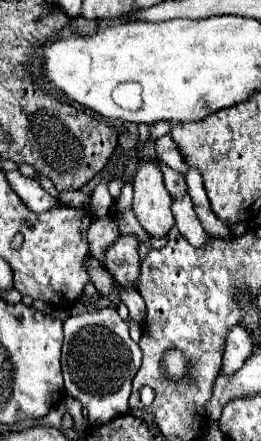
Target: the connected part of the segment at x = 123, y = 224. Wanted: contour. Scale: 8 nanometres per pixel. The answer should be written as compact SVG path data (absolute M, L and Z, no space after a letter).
M128 210L124 214L114 214L114 218L118 220L122 234L138 234L140 236L140 242L148 242L150 240L148 234L144 232L144 228L140 226L140 222L136 220L136 216L134 216L132 210Z

